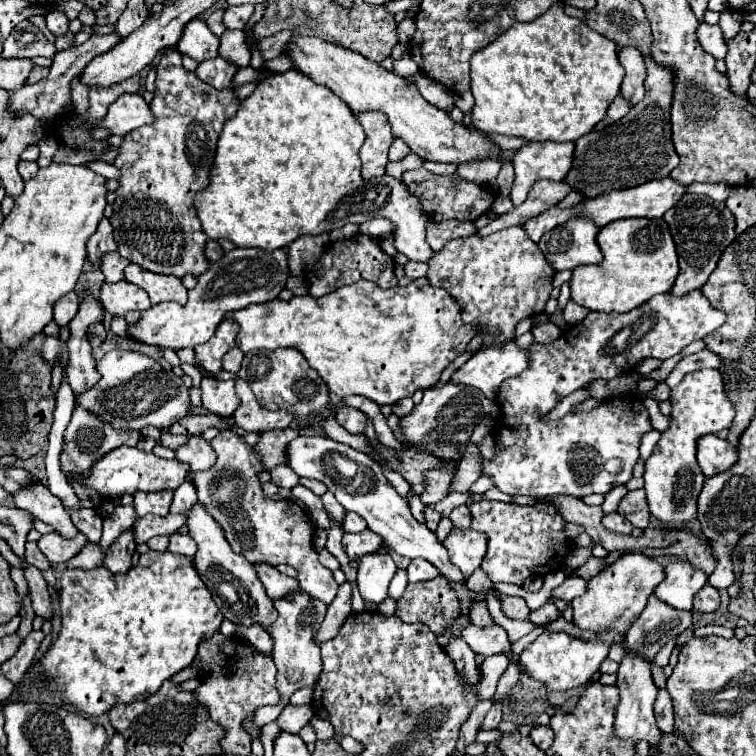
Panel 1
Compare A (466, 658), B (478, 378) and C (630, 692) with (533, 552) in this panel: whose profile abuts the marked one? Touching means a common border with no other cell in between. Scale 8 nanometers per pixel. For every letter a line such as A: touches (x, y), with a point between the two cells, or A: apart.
A: apart
B: apart
C: apart

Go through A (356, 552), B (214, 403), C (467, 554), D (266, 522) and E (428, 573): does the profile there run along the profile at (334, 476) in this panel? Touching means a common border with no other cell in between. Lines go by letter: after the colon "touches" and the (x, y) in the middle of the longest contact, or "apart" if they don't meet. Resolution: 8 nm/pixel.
A: touches (377, 534)
B: apart
C: touches (452, 563)
D: apart
E: touches (430, 563)

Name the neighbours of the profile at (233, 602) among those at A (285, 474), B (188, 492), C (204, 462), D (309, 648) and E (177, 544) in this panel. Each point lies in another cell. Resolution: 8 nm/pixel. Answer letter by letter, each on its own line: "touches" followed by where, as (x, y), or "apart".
A: apart
B: touches (191, 507)
C: apart
D: touches (277, 614)
E: touches (196, 545)

